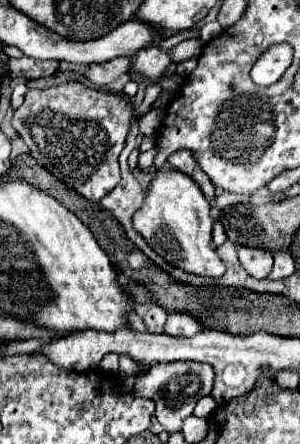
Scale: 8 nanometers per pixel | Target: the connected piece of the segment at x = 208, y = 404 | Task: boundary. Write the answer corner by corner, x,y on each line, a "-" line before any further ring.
206,395
206,397
198,399
196,409
194,409
194,415
196,415
196,417
202,417
202,419
208,419
208,417
214,413
216,405
218,405
218,403
216,403
216,399
214,399
212,395

